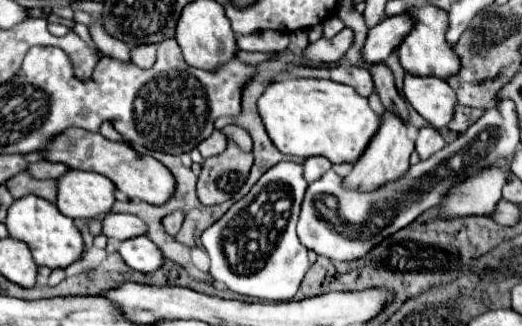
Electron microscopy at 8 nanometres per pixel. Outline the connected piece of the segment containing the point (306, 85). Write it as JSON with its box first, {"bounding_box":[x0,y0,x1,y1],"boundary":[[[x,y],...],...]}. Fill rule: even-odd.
{"bounding_box":[259,79,381,163],"boundary":[[[319,79],[271,83],[259,97],[259,113],[271,141],[281,153],[301,159],[323,155],[331,163],[355,163],[381,125],[367,97],[357,95],[349,85]]]}

